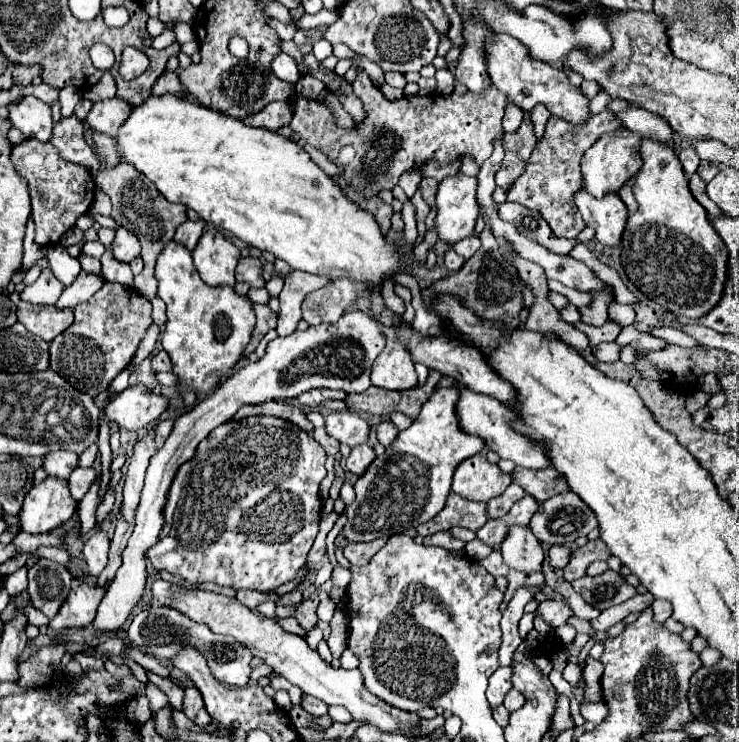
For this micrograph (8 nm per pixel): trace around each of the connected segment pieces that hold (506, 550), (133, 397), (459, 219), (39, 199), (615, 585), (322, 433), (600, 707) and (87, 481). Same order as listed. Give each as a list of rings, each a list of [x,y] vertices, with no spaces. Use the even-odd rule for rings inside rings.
[[[510,526],[502,540],[504,562],[520,572],[540,572],[544,550],[528,526]]]
[[[138,384],[120,392],[104,412],[108,420],[136,432],[154,424],[168,410],[168,404],[170,400],[166,396],[156,396],[146,386]]]
[[[460,172],[440,182],[436,194],[436,228],[440,240],[454,244],[466,236],[474,236],[476,218],[480,216],[476,202],[476,186],[476,176],[466,176]]]
[[[26,140],[12,150],[14,168],[22,178],[28,180],[32,196],[32,218],[36,226],[34,242],[42,248],[54,246],[60,238],[76,224],[76,218],[92,206],[94,200],[94,180],[90,172],[78,164],[66,162],[52,144]]]
[[[608,570],[596,578],[592,578],[592,576],[578,578],[572,582],[572,586],[584,598],[584,602],[594,608],[610,608],[610,606],[622,604],[624,600],[638,594],[636,588],[630,586],[614,570]],[[594,602],[602,602],[602,604],[594,604]]]
[[[316,428],[312,436],[322,444],[322,448],[326,450],[328,456],[336,456],[336,454],[338,454],[338,450],[340,450],[340,442],[334,440],[334,438],[324,430],[324,428]]]
[[[604,701],[596,703],[583,702],[580,706],[580,713],[586,721],[593,722],[598,725],[603,722],[608,714],[608,708]]]
[[[76,468],[74,474],[70,474],[68,482],[70,482],[70,490],[74,494],[76,500],[82,500],[84,494],[88,492],[88,488],[92,486],[92,482],[100,478],[98,470],[96,468]]]

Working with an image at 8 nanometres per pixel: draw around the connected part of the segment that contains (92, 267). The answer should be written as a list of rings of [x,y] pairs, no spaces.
[[[80,254],[78,260],[80,260],[84,272],[88,272],[88,274],[96,274],[96,276],[102,276],[100,260],[96,260],[96,258],[92,258],[92,256],[84,256],[84,254]]]

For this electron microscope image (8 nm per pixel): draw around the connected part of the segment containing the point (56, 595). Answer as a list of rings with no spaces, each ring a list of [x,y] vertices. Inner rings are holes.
[[[40,558],[36,566],[28,570],[28,592],[32,606],[44,612],[48,618],[54,618],[66,594],[70,590],[72,576],[62,564]]]

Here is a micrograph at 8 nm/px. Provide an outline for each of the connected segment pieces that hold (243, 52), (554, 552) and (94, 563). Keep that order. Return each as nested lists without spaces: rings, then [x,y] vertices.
[[[234,36],[231,38],[228,47],[231,54],[233,54],[240,60],[244,60],[244,58],[246,58],[246,56],[248,55],[248,43],[238,36]]]
[[[552,546],[548,550],[548,560],[550,560],[550,564],[554,568],[564,568],[568,564],[568,560],[570,560],[570,554],[572,552],[570,552],[568,546]]]
[[[104,530],[94,532],[86,544],[84,544],[84,562],[86,562],[86,574],[90,576],[98,576],[108,560],[108,546],[110,546],[110,538]]]

